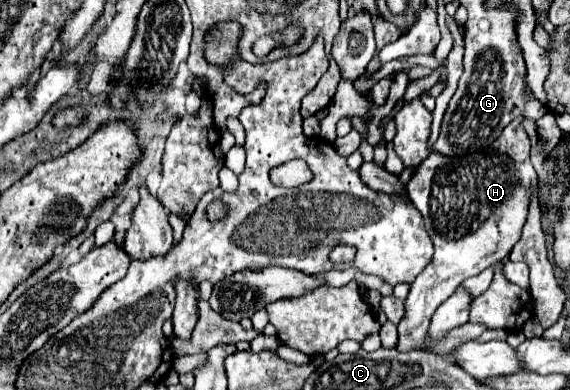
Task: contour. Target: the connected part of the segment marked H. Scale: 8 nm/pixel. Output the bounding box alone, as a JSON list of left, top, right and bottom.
[399,115,537,351]

